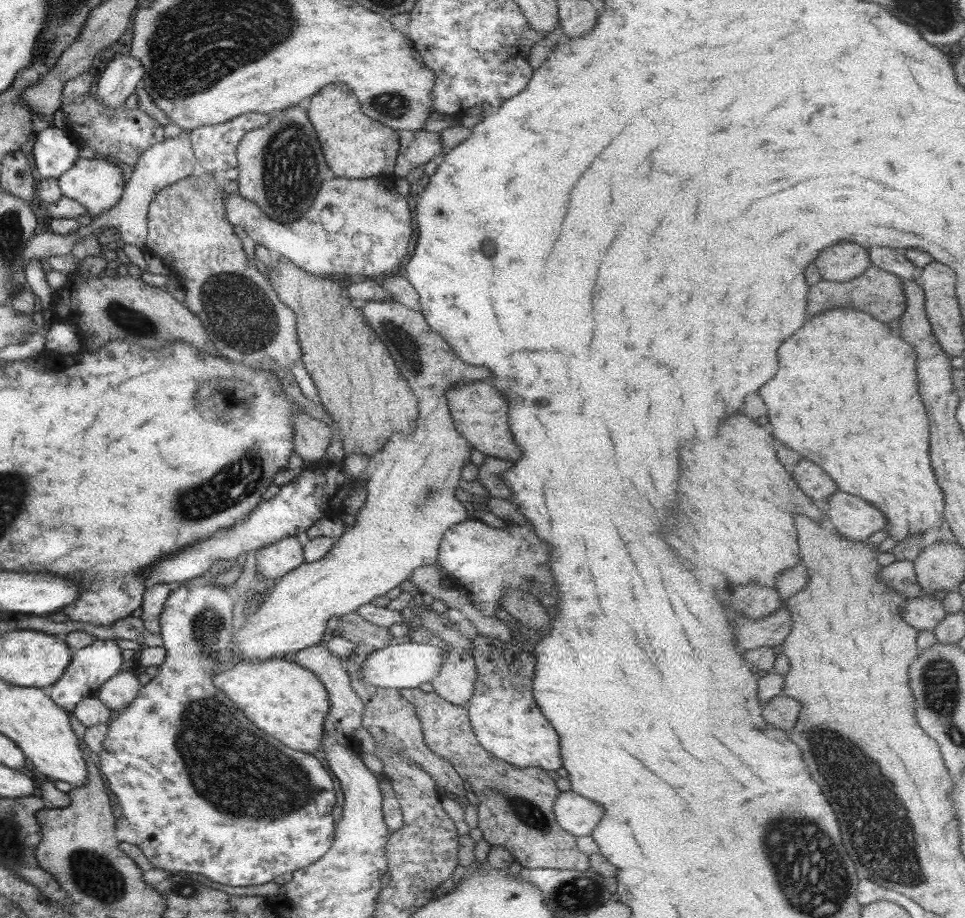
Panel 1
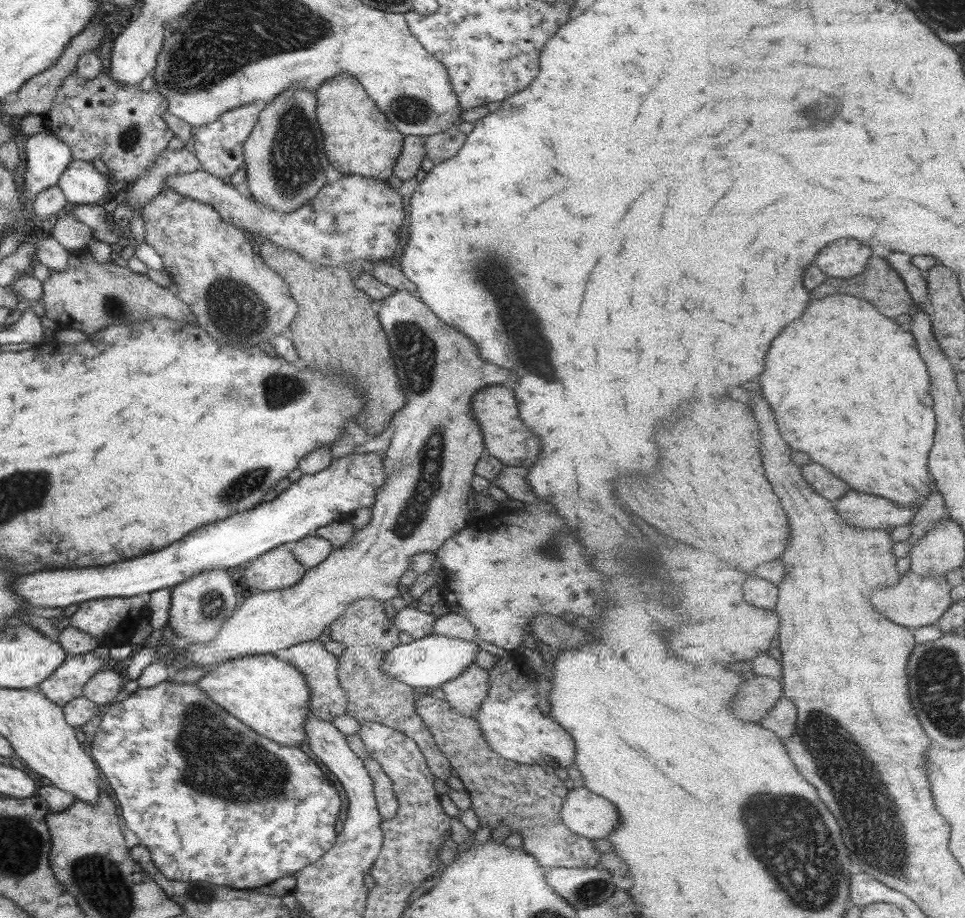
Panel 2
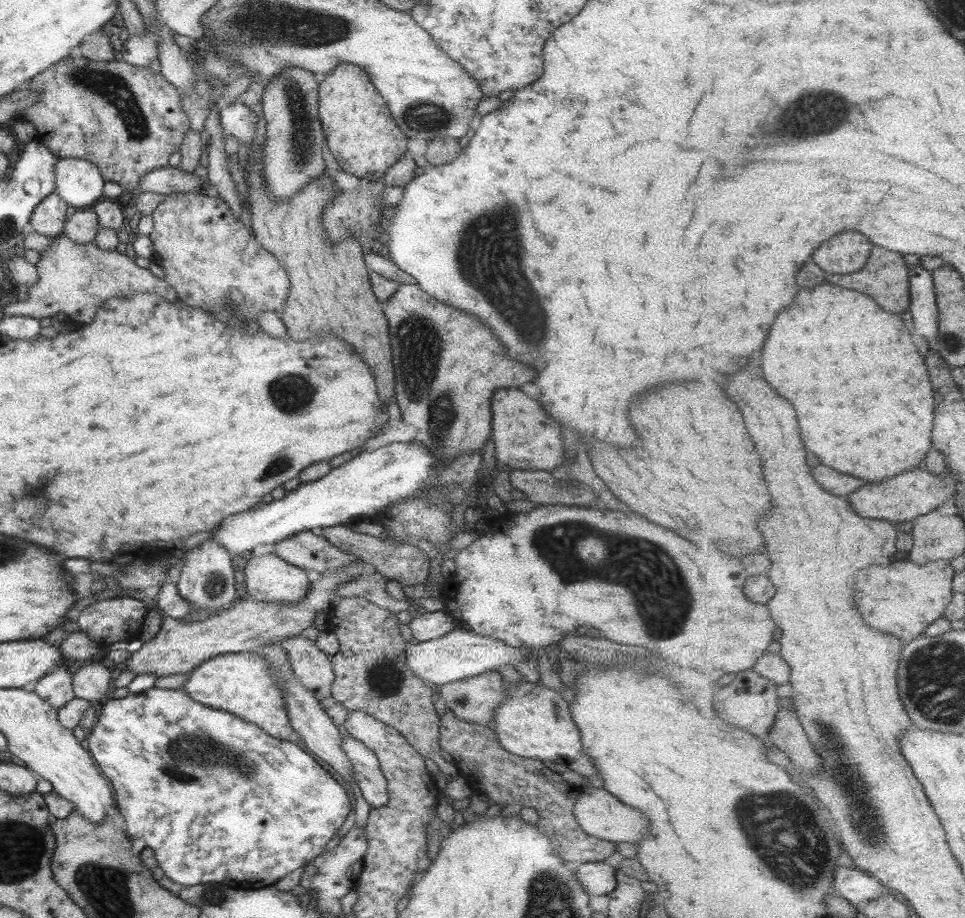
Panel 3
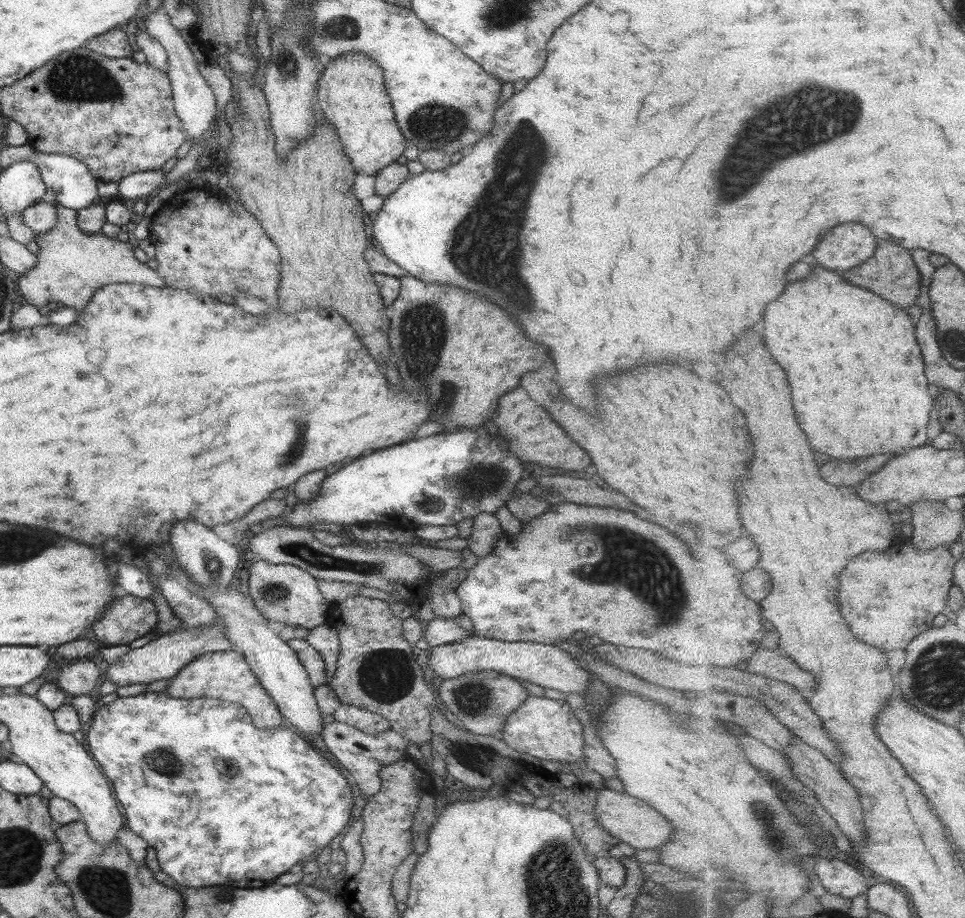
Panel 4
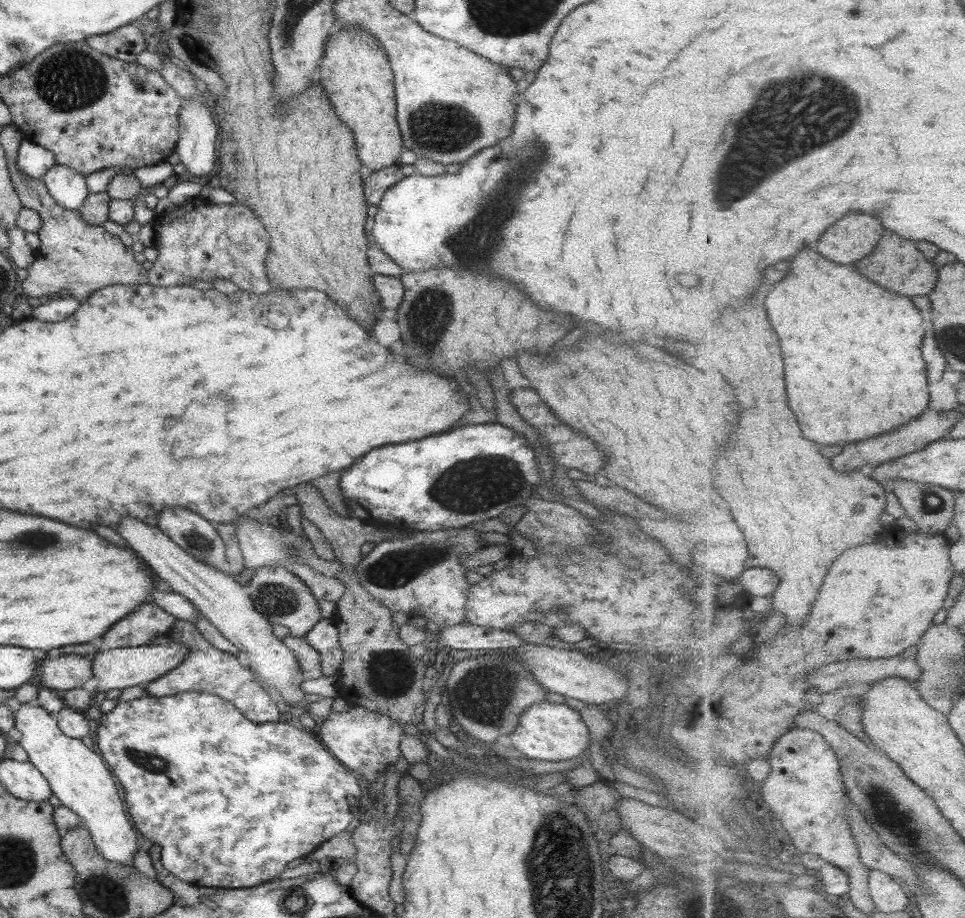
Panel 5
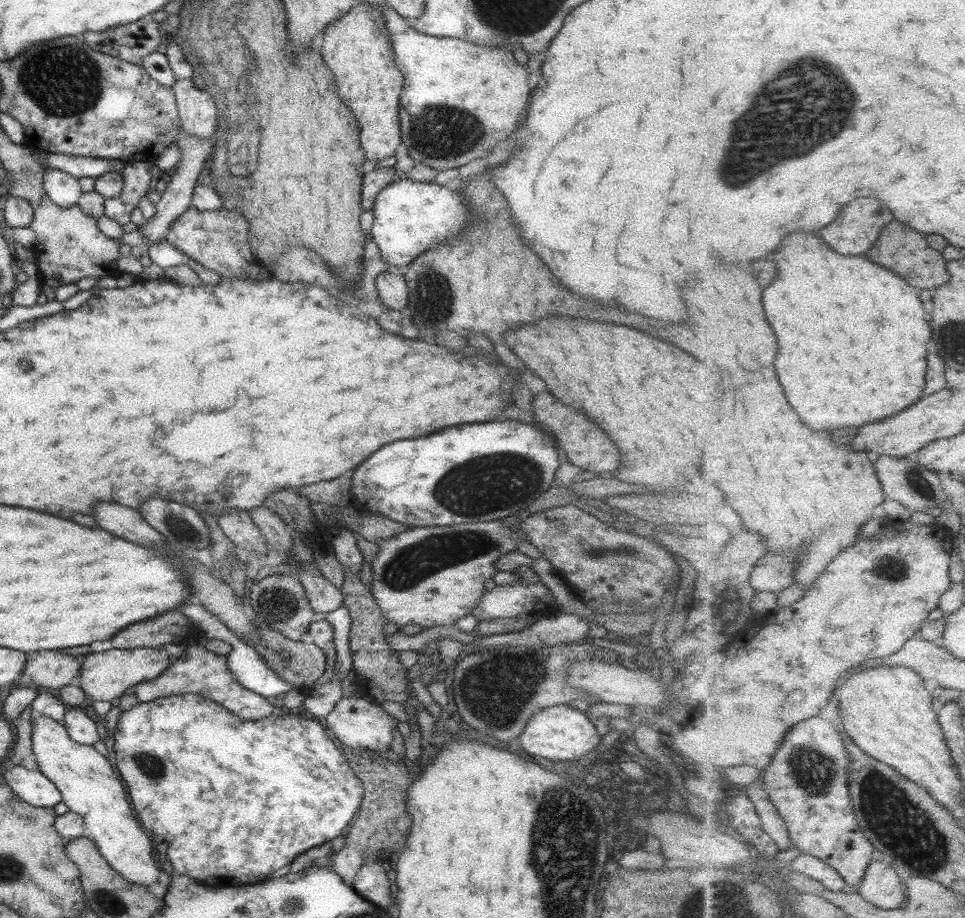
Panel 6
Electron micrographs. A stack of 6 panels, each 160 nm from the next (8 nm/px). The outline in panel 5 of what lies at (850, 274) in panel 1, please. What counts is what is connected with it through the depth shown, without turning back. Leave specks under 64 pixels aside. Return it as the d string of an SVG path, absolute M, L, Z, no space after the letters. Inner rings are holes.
M851 214L823 234L817 250L834 262L854 265L876 249L886 231L873 216Z

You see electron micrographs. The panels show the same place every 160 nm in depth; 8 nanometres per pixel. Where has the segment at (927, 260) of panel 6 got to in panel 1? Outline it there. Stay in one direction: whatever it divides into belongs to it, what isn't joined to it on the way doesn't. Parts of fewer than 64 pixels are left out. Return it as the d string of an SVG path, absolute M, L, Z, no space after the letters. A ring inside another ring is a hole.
M871 265L861 276L847 282L837 282L822 279L823 282L811 286L811 294L808 299L809 314L817 316L825 310L838 307L850 307L873 315L883 323L897 321L905 315L908 309L908 299L905 293L903 279L896 274Z

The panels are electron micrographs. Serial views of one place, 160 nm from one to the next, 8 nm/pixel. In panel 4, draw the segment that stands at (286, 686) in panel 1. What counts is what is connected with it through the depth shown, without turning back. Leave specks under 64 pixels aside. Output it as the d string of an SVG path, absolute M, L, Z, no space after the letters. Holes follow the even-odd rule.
M237 650L207 653L194 658L171 679L165 694L177 699L203 697L237 704L252 718L253 726L261 730L277 728L281 724L281 713L276 704L250 671L244 656Z

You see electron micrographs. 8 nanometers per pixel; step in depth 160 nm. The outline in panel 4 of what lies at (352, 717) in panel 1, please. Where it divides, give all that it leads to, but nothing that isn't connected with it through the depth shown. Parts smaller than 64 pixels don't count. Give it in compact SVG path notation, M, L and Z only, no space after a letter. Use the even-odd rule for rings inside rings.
M289 639L285 644L294 650L300 665L305 669L312 687L326 684L326 670L321 655L306 639Z

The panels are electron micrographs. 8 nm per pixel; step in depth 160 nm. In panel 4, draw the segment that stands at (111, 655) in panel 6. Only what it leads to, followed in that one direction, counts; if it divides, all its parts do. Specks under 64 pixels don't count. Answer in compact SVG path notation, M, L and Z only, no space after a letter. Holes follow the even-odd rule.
M219 615L208 625L197 627L182 627L174 633L164 631L158 637L141 647L129 649L123 659L119 659L106 668L105 680L113 682L118 687L130 684L147 685L155 680L173 678L186 664L202 654L234 650L232 644L225 638L224 624Z

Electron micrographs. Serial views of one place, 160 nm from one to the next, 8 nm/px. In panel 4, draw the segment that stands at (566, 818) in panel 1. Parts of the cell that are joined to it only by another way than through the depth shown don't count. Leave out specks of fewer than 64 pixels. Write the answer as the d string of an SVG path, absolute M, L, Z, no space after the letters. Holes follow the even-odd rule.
M603 788L596 791L593 814L594 820L605 833L634 849L655 851L660 844L669 838L669 834L672 834L671 826L667 824L665 817L655 812L653 808L641 800L611 789Z

